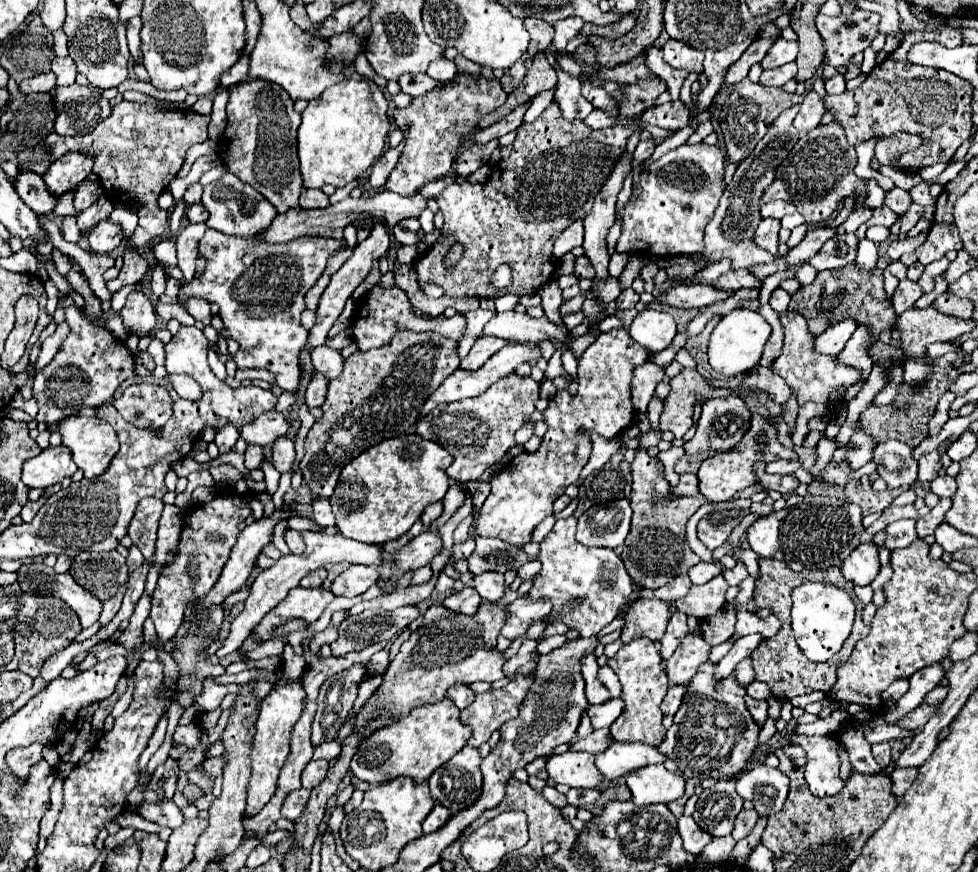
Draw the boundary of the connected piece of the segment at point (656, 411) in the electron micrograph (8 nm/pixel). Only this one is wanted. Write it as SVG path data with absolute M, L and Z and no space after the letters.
M653 396L649 402L647 413L654 432L659 430L659 418L662 411L663 402L657 396Z

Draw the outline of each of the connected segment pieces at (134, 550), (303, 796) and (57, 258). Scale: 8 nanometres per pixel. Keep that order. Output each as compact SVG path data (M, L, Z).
M131 546L131 548L129 548L129 556L127 556L127 566L129 566L129 576L133 574L133 570L135 570L135 568L139 568L139 564L141 564L141 562L145 562L145 558L143 558L141 550L139 550L137 546Z
M305 788L293 790L293 792L287 794L287 798L283 800L281 816L287 818L287 820L297 820L297 818L301 816L301 812L305 810L307 800L309 800L309 790L305 790Z
M57 249L52 251L52 258L56 264L56 269L63 276L66 277L66 274L71 269L71 265L67 258Z

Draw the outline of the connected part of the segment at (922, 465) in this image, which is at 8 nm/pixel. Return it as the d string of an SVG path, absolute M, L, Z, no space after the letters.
M933 450L931 454L921 456L921 460L919 460L919 484L931 482L931 480L937 476L939 468L941 468L939 450Z

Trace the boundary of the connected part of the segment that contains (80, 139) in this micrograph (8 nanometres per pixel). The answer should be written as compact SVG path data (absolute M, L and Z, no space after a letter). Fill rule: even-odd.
M123 100L113 108L109 118L99 122L95 132L87 136L59 136L51 132L41 142L47 154L51 154L51 162L67 152L91 154L91 158L95 160L93 172L101 178L107 198L121 204L139 204L139 226L135 228L135 234L127 240L123 252L123 268L115 280L107 282L107 288L113 294L125 284L141 282L149 274L149 264L141 256L141 248L161 238L169 226L169 214L157 206L157 198L163 190L167 190L169 182L181 170L185 162L185 152L193 144L207 140L207 126L209 116L201 116L189 108L161 110L149 104L135 104Z

